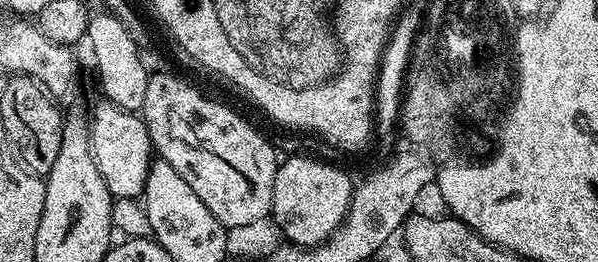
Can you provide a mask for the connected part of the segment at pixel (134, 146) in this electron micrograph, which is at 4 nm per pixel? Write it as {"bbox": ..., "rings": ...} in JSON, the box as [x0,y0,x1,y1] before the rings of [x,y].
{"bbox":[89,101,155,200],"rings":[[[101,101],[91,114],[89,140],[93,146],[95,165],[103,175],[103,181],[107,181],[107,189],[114,200],[137,199],[144,192],[149,165],[155,155],[144,118],[116,107],[114,103]]]}

